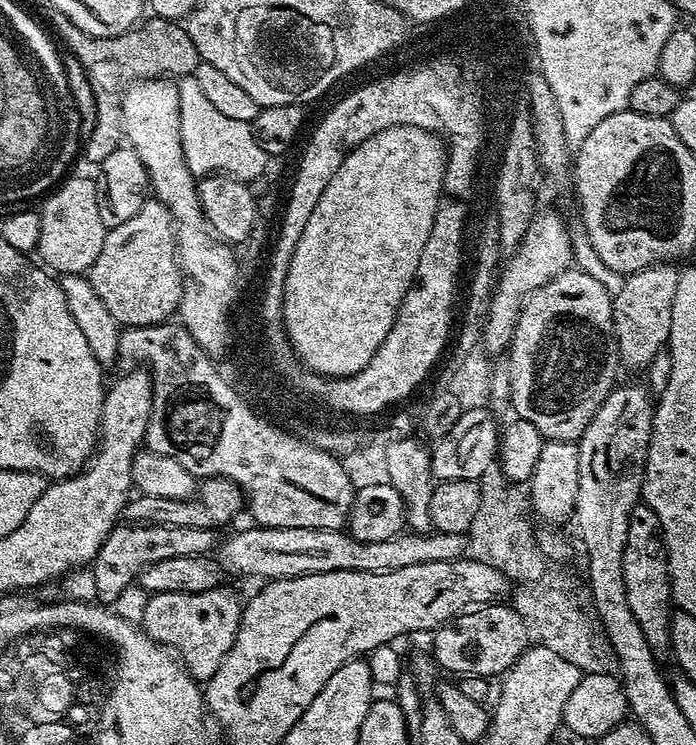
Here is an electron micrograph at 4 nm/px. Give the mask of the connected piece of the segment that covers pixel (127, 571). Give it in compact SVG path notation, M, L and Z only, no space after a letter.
M121 523L112 529L106 542L102 542L90 565L95 599L105 606L115 605L116 599L126 589L133 587L140 573L154 566L154 562L163 562L165 558L206 556L217 544L217 533L211 528L171 528L165 524Z

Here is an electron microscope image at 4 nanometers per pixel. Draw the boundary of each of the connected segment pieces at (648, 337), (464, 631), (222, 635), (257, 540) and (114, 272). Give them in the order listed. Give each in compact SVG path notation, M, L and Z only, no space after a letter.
M675 263L651 264L623 277L624 285L615 289L612 298L616 345L620 351L620 363L625 369L647 369L659 352L665 351L670 338L670 309L674 307L674 286L680 277Z
M481 606L471 609L470 614L457 616L454 620L449 620L443 628L439 629L431 637L432 649L430 655L441 669L444 668L448 672L456 672L457 677L461 676L486 676L495 677L494 674L503 674L511 668L514 662L518 662L518 658L530 647L530 629L528 624L522 622L519 615L514 614L508 608L500 608L504 606Z
M223 587L205 592L166 594L158 592L147 597L142 613L144 633L178 657L197 682L207 682L222 666L222 658L234 646L238 634L242 600Z
M251 526L236 532L219 541L214 552L214 559L225 573L232 576L261 576L261 581L285 580L295 576L306 574L322 574L330 570L354 570L366 574L390 574L390 570L402 570L405 566L418 566L422 562L446 562L458 560L465 555L466 540L458 534L446 534L435 530L421 534L409 531L407 534L395 536L393 540L386 542L366 542L355 540L352 535L344 530L330 528L265 528L263 526Z
M149 198L134 218L105 231L102 254L98 254L87 277L106 310L124 328L163 324L177 315L185 277L176 246L176 223L166 205L155 198Z

